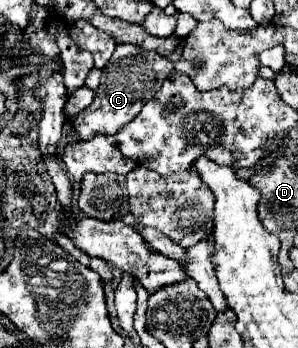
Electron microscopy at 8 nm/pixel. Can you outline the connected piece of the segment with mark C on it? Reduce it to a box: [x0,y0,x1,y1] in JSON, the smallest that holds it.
[72,45,174,139]

